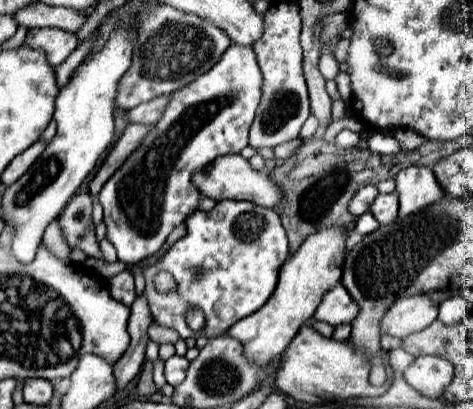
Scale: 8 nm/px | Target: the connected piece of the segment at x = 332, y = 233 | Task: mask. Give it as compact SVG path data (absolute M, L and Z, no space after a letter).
M333 226L333 228L323 228L323 230L319 230L317 234L311 234L303 244L301 244L301 248L295 252L295 254L291 254L289 256L289 260L283 264L283 268L281 268L281 272L279 272L279 282L277 282L277 288L275 288L275 292L271 294L271 298L267 300L267 304L259 310L259 312L255 312L255 314L251 314L251 316L247 316L247 318L243 318L243 320L239 320L239 324L233 324L225 334L227 336L235 336L235 340L239 340L241 344L243 344L243 352L247 352L247 360L255 360L255 364L269 364L271 360L275 360L279 354L283 354L283 348L287 348L287 344L293 340L293 336L295 336L295 332L309 320L309 318L313 318L313 314L315 314L315 310L317 310L317 306L321 304L321 298L323 298L323 294L331 288L331 286L335 286L335 282L339 282L341 280L341 266L343 266L343 260L345 260L345 252L347 252L347 236L345 236L345 230L341 230L341 228L337 228L337 226Z

